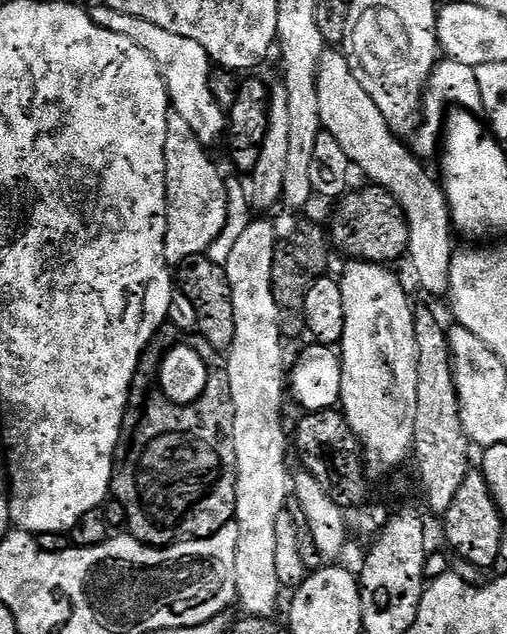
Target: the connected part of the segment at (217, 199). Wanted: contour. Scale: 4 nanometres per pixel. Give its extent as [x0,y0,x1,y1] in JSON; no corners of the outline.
[164,113,230,267]

